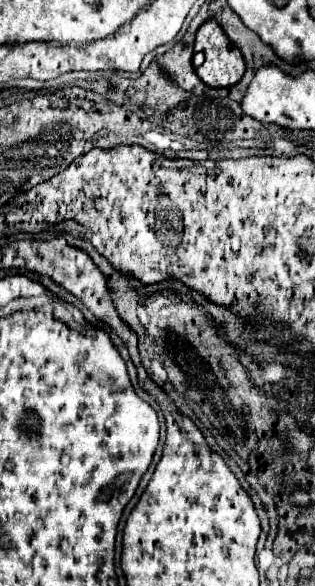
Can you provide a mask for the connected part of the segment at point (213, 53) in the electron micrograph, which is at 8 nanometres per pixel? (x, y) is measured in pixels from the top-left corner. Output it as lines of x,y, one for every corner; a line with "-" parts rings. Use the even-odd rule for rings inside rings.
208,20
196,32
195,52
204,52
206,60
195,71
200,80
212,88
236,84
244,76
244,58
236,46
226,38
222,28

